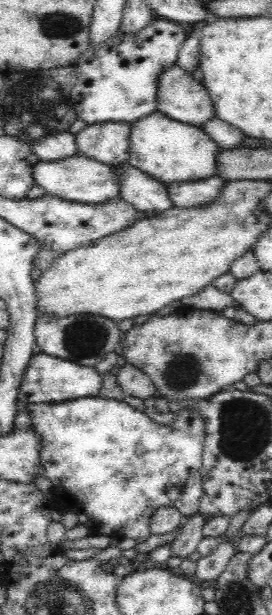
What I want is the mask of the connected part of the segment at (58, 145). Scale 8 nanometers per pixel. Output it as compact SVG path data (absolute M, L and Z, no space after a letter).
M68 130L40 138L40 140L30 142L28 145L38 160L44 162L62 160L76 155L74 134L69 133Z

